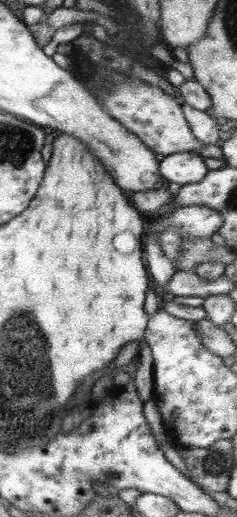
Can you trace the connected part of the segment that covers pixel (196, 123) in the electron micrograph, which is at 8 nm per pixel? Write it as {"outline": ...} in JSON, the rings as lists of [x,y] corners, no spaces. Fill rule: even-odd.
{"outline":[[[186,104],[181,106],[182,116],[192,132],[192,136],[202,145],[212,145],[220,142],[219,126],[221,121],[210,111],[198,111]]]}

